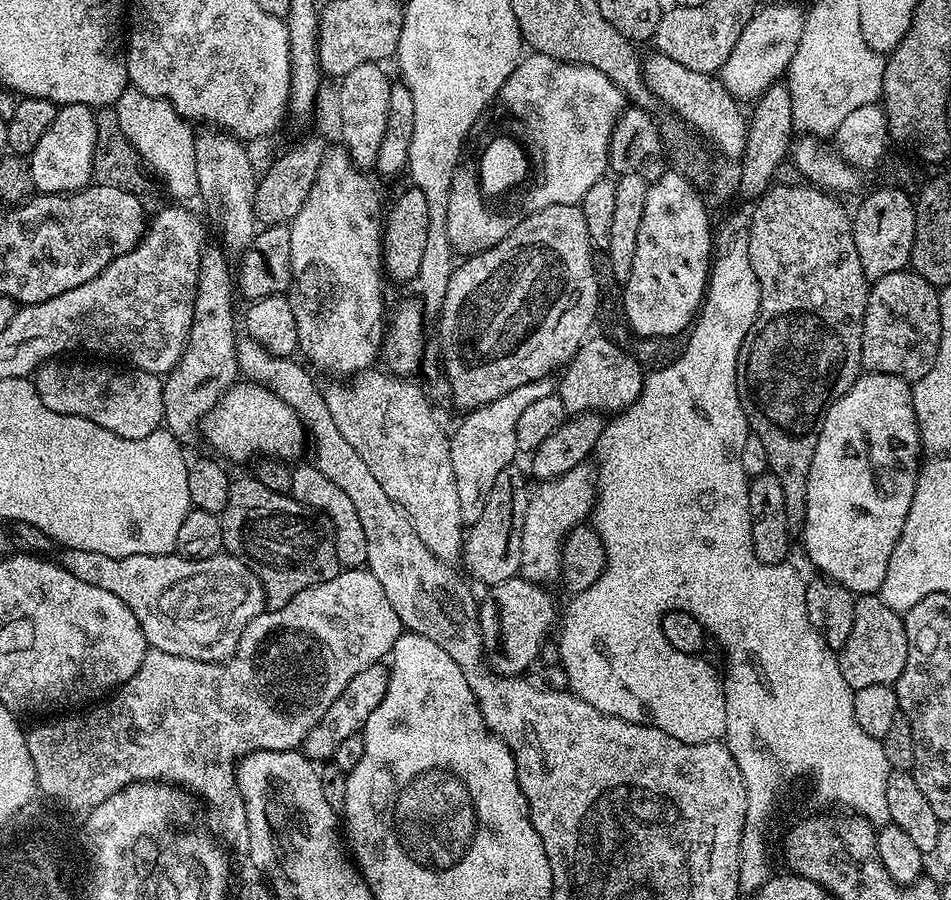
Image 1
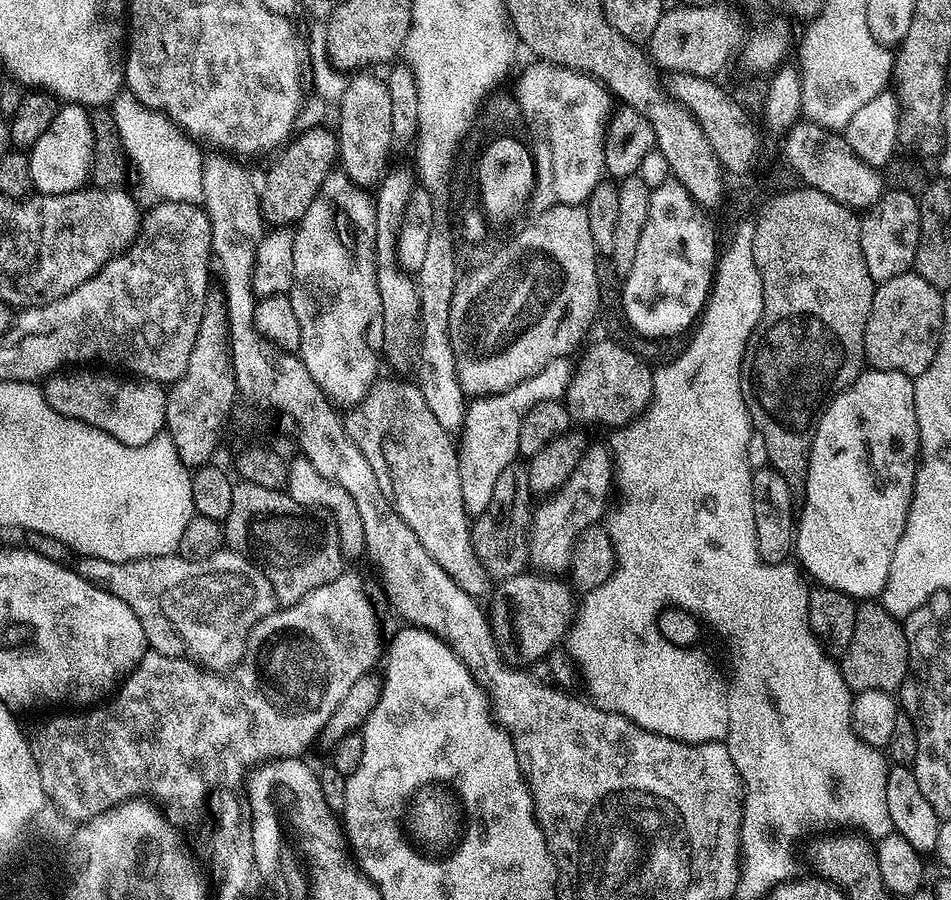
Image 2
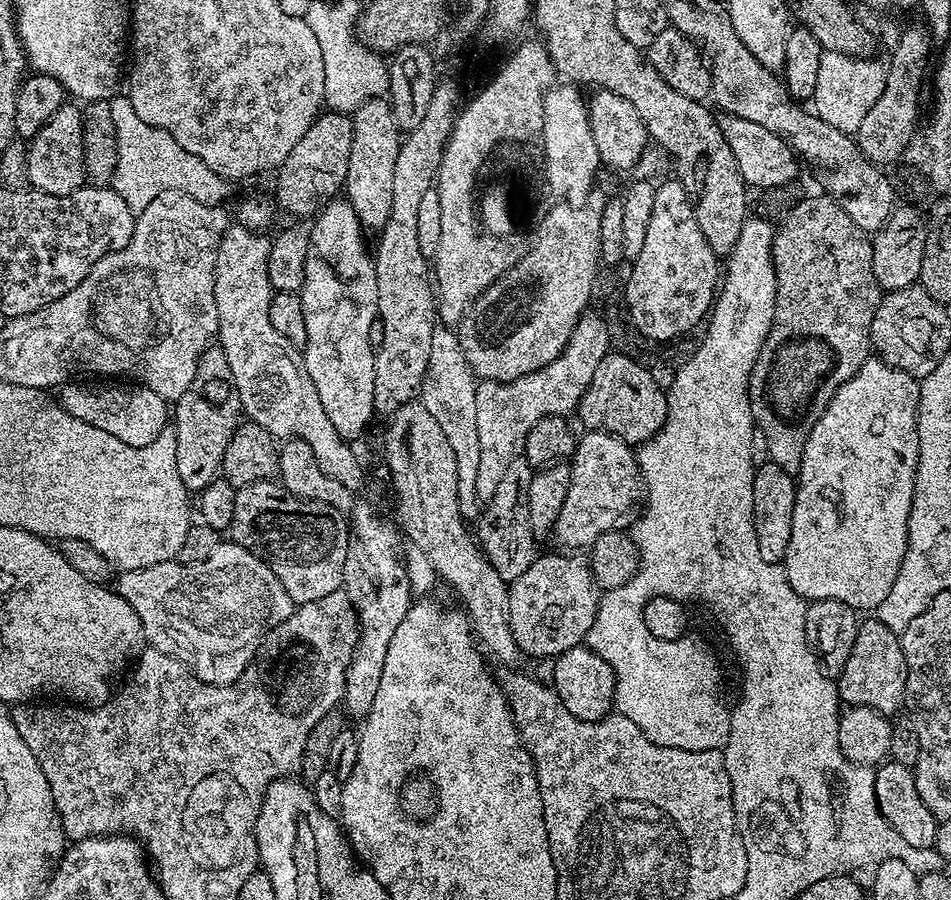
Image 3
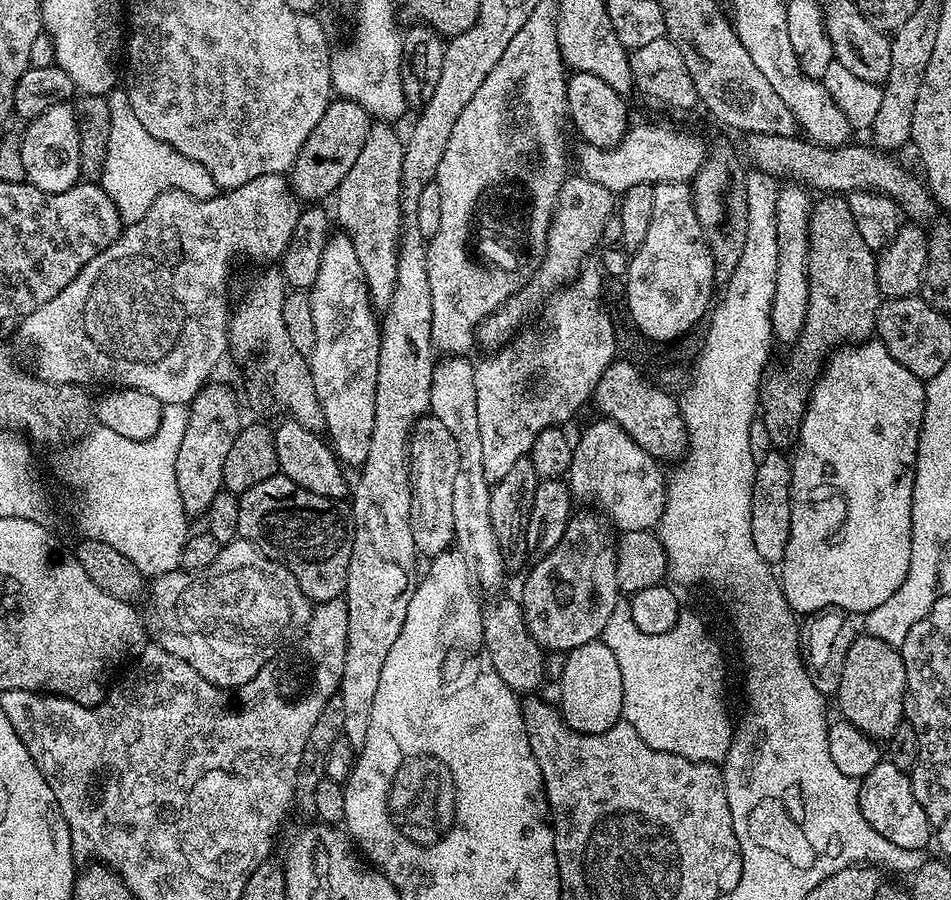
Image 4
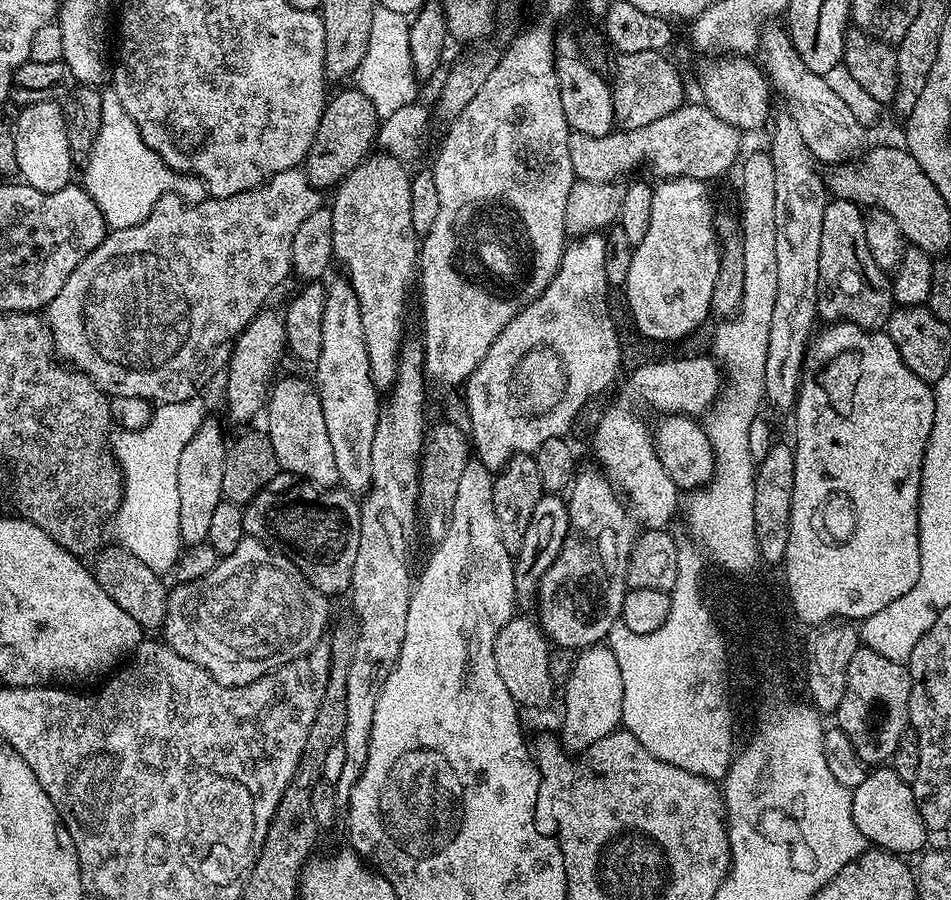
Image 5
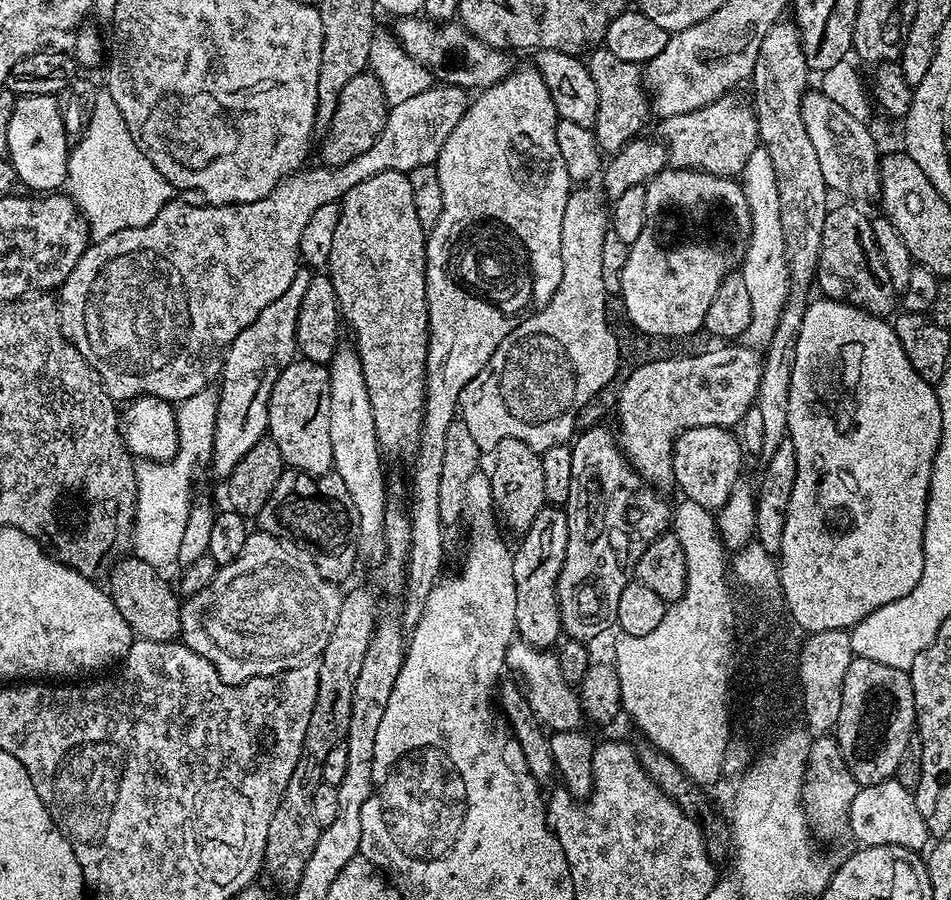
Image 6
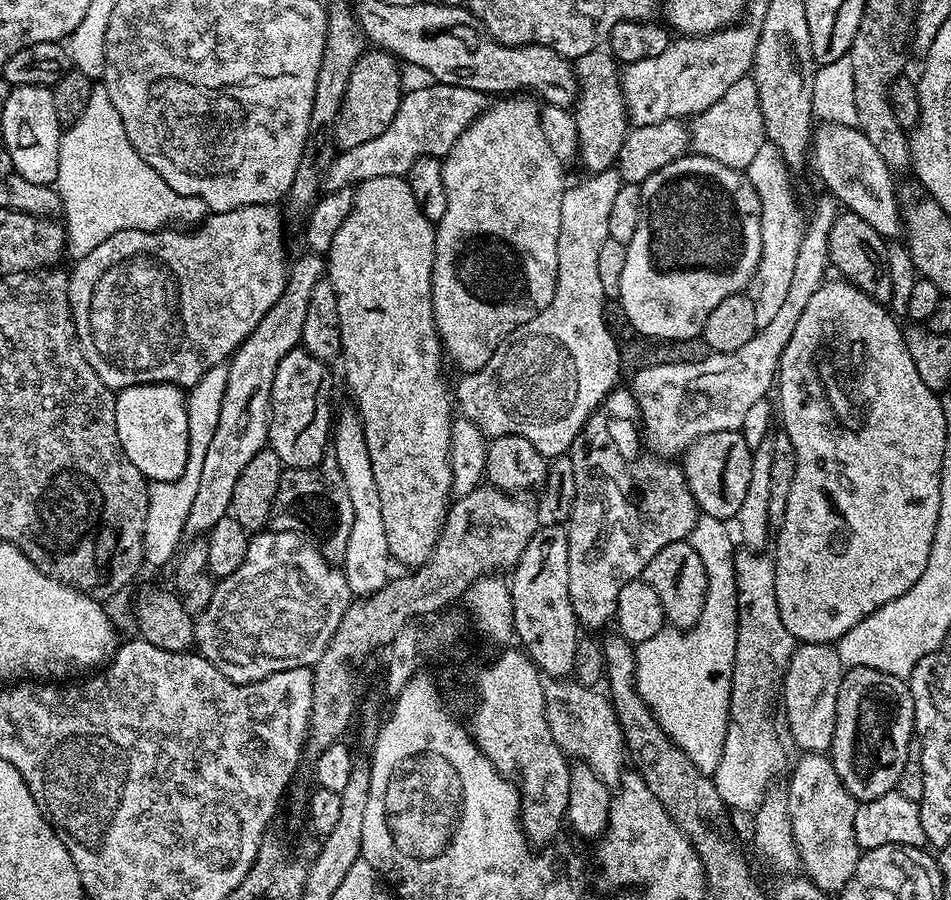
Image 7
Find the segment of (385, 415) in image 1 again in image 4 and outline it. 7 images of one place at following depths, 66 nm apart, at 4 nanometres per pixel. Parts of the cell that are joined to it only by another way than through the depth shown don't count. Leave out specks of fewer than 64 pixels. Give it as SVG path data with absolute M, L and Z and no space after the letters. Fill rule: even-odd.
M425 414L414 425L414 439L408 445L412 478L412 533L416 551L431 558L447 552L454 538L453 487L459 470L458 442L450 430L431 414ZM515 599L500 600L497 604L488 604L484 609L484 641L490 654L490 662L494 662L494 670L498 670L498 678L506 682L517 694L532 694L544 680L545 649L530 634L524 621L524 612Z

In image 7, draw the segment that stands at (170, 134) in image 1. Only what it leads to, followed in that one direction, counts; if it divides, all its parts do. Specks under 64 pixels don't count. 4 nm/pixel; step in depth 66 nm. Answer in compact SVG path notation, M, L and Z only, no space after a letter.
M103 82L93 83L86 110L82 110L79 118L63 129L54 187L60 194L62 220L66 225L66 252L72 258L90 254L94 246L102 246L110 234L118 234L122 230L154 232L163 229L165 225L195 226L209 215L202 198L183 196L170 190L170 186L166 186L166 182L143 160L138 150L134 150L130 138L126 138L126 126L122 126L122 118L118 118L118 110L114 110L114 102L110 102L110 94L106 94Z

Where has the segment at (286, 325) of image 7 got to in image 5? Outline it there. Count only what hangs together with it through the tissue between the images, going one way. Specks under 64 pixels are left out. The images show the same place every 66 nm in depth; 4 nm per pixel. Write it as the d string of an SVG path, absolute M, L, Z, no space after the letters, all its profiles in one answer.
M261 310L244 327L244 331L237 336L232 346L232 354L226 365L228 385L225 386L224 392L228 395L228 416L236 424L244 424L247 420L254 419L259 412L261 415L274 383L274 377L277 375L276 367L279 366L280 359L286 356L288 339L284 329L284 317L279 311L268 311Z

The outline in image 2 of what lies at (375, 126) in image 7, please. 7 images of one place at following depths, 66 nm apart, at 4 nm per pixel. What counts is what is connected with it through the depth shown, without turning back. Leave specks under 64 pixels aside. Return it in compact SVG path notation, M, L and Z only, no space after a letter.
M308 128L300 137L298 136L289 139L279 149L280 157L269 166L268 177L265 178L264 184L262 180L262 211L265 221L272 226L295 225L302 218L302 214L310 210L310 202L314 202L314 198L322 190L322 184L326 182L338 164L340 141L333 129L331 132L328 128Z

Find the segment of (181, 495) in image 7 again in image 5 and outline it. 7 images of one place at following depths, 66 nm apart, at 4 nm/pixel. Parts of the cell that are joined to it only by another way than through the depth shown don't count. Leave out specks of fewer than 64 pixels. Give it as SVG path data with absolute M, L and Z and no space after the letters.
M200 398L170 402L153 407L146 427L137 432L116 430L110 436L110 451L124 474L124 497L114 517L115 543L161 574L175 569L182 551L178 530L178 458L182 458L186 442L194 438L205 418Z

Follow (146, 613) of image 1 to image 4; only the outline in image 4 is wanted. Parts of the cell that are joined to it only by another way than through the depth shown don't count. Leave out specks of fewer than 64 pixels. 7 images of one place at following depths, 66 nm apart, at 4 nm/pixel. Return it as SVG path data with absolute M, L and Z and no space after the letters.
M239 538L223 545L218 558L214 558L214 562L210 562L210 566L204 569L203 572L177 570L155 577L150 584L150 596L151 592L152 605L149 606L148 612L152 615L152 624L150 620L151 631L152 628L156 631L156 636L154 636L155 643L160 644L170 654L174 654L174 658L182 658L182 662L194 666L194 670L206 682L215 684L218 688L227 688L229 690L241 688L246 682L250 682L255 678L258 670L262 670L264 663L267 660L273 659L272 644L278 643L291 628L303 629L307 625L308 619L311 618L314 607L313 601L309 600L306 594L302 594L302 590L298 586L294 574L290 574L287 566L279 564L277 560L271 560L261 548L254 546L249 540L241 540Z

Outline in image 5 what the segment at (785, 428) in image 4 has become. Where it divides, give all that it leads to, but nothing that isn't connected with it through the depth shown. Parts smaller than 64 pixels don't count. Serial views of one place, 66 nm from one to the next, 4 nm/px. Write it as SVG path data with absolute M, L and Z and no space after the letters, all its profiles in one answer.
M833 199L822 218L821 254L818 255L816 314L824 322L856 324L880 330L894 311L889 273L874 262L866 246L866 226L861 205Z

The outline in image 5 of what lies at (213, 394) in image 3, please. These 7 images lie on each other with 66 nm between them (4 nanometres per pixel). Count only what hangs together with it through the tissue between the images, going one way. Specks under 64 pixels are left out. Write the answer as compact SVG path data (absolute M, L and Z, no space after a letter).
M205 418L194 438L186 442L182 458L178 458L178 530L181 545L203 544L210 534L210 521L222 494L222 466L229 445L224 444L224 432L212 418Z

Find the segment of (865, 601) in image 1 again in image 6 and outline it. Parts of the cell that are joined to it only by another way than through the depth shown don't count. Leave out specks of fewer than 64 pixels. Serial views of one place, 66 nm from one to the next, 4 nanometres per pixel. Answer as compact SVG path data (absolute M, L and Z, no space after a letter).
M865 656L852 659L842 682L842 710L834 735L857 785L877 784L897 775L916 726L914 686L908 672L882 666Z

